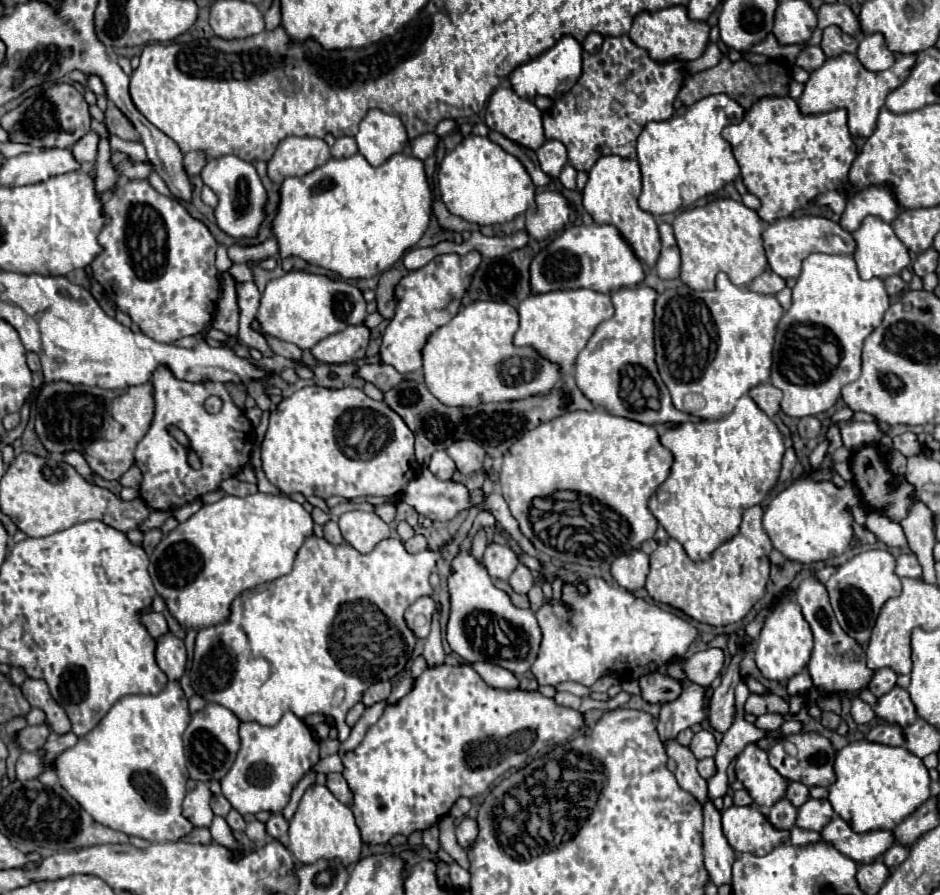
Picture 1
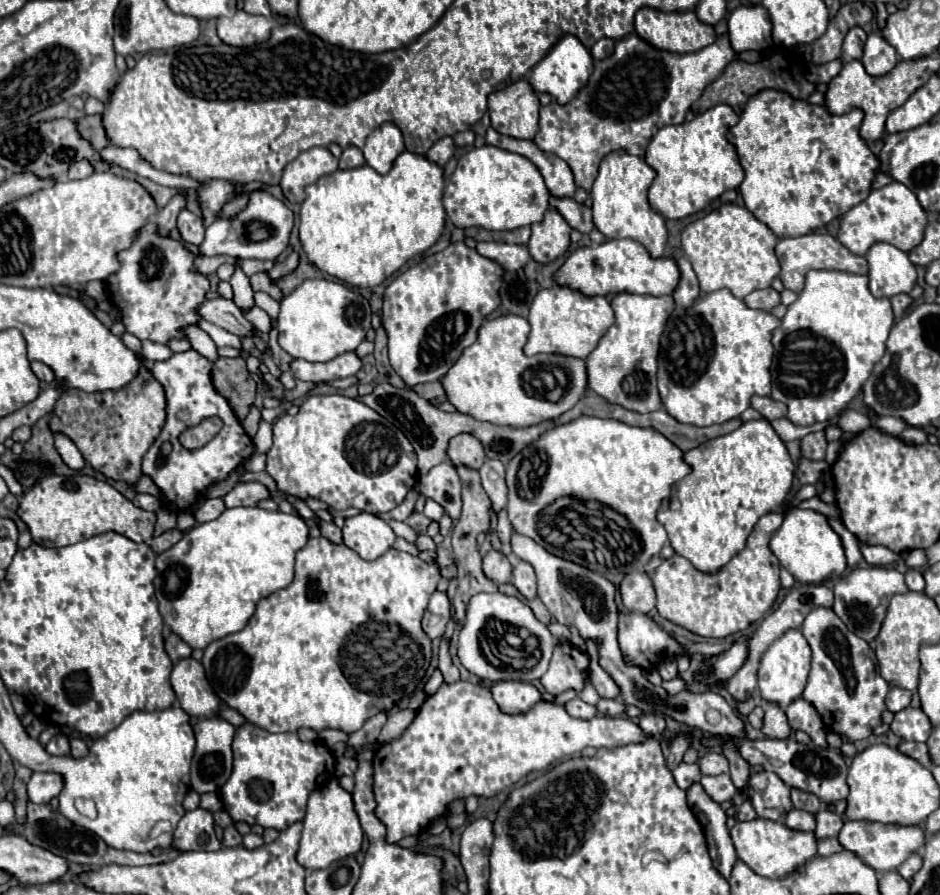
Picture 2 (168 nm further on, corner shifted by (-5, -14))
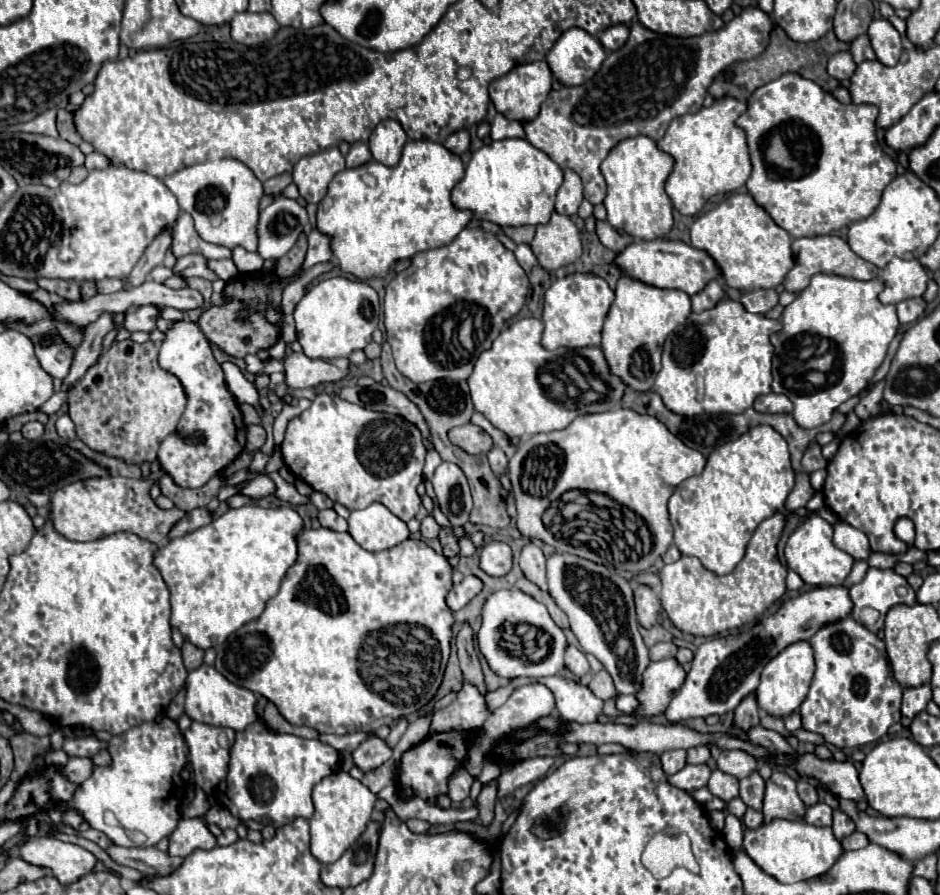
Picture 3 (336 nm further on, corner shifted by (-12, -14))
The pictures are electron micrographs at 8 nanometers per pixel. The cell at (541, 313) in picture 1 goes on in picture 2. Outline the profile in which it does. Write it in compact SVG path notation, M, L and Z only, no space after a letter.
M553 285L537 293L531 305L529 323L531 323L531 333L525 345L527 355L559 353L585 359L595 349L595 343L599 343L599 339L603 337L603 331L611 327L611 305L601 295L587 297L571 287Z

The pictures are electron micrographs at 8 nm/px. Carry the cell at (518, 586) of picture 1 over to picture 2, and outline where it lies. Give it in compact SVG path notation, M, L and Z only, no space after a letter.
M517 561L513 567L513 581L511 581L527 599L537 597L537 579L531 563Z

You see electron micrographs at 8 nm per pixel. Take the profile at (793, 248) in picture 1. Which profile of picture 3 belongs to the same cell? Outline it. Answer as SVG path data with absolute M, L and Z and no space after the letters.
M820 235L820 237L804 237L804 239L794 239L792 241L792 253L794 253L794 267L790 269L790 273L786 275L784 287L786 291L794 291L800 293L802 289L808 287L812 275L816 273L834 273L834 275L842 275L842 277L852 277L852 279L874 279L878 275L878 267L860 259L844 239L836 237L836 235Z

